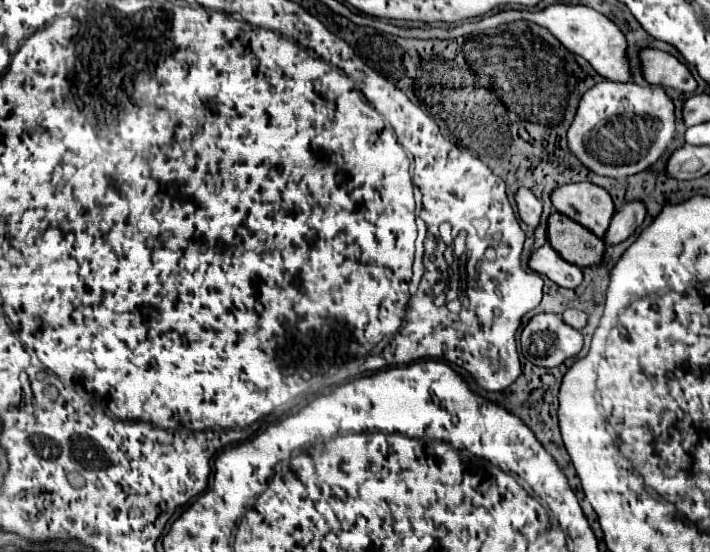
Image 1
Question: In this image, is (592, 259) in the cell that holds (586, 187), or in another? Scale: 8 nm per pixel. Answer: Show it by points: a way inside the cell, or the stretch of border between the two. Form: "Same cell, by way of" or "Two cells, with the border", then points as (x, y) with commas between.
Two cells, with the border (556, 211), (579, 222), (584, 228), (588, 228), (590, 232), (598, 236), (598, 238), (603, 239)

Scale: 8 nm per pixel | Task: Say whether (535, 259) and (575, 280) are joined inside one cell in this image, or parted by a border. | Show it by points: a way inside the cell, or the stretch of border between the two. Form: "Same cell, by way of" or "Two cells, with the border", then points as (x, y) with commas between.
Same cell, by way of (576, 274)

